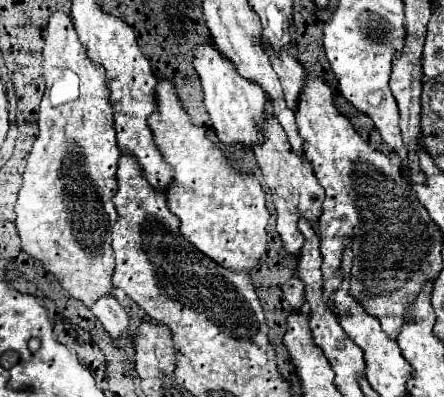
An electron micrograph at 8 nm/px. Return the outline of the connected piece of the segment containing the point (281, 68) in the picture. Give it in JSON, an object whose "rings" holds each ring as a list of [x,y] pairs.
{"rings":[[[262,42],[262,48],[270,56],[272,68],[276,70],[276,74],[278,74],[278,78],[282,82],[284,100],[286,100],[288,108],[294,110],[296,108],[296,98],[300,94],[300,86],[304,86],[304,70],[302,70],[302,66],[294,58],[290,58],[286,50],[274,52],[274,48],[268,42]]]}

